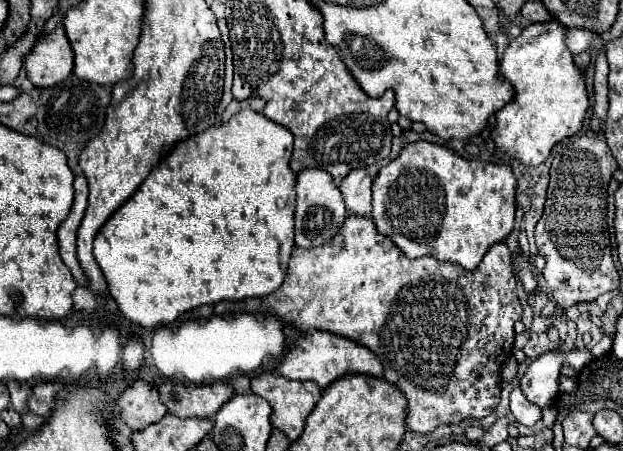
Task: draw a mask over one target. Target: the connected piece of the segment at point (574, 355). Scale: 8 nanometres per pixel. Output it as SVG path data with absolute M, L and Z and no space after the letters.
M573 350L567 354L547 352L529 366L525 376L521 378L521 390L533 404L543 408L559 392L561 368L571 366L573 370L581 370L591 360L593 354L589 350Z

